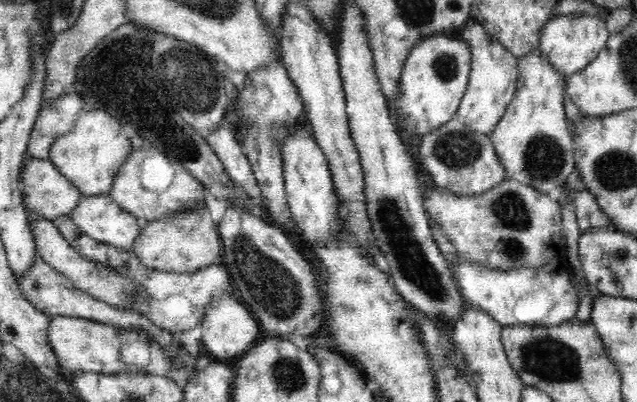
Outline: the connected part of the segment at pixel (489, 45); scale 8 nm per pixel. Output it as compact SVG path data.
M471 18L465 23L461 38L469 45L472 68L456 117L471 130L489 135L513 100L519 80L518 59L500 42L490 38L481 23Z

